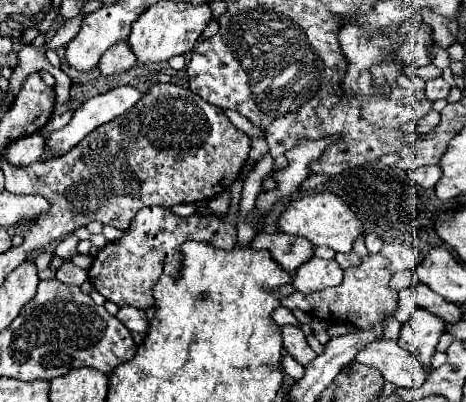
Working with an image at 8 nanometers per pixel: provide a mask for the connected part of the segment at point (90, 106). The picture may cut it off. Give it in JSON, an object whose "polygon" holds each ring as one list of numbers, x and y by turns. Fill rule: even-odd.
{"polygon":[[131,85,115,87,115,89,111,89,111,91,103,93,103,95,95,95,95,97,91,97,91,99,87,99,87,101,75,111,75,117,73,117,63,129,53,131,53,133,45,139,43,149,49,151,51,157,65,155,65,153,71,151,71,149,73,149,73,147,75,147,85,135,89,135,89,133,91,133,93,129,97,129,99,125,103,125,103,123,107,123,107,121,113,121,115,117,123,115,123,113,125,113,127,109,131,109,139,99,141,99,141,93,139,93,135,87,131,87]]}

